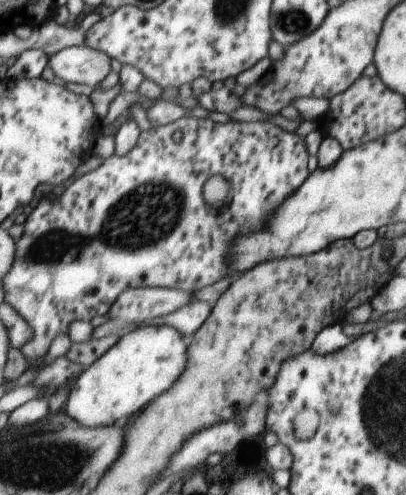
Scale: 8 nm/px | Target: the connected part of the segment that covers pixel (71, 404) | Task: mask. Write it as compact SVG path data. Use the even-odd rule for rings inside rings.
M169 324L156 327L140 326L123 335L76 380L69 392L63 413L87 428L112 427L112 425L122 428L126 420L134 413L146 409L146 405L150 405L156 398L166 394L174 385L174 381L184 373L186 345L184 345L182 334L178 328Z

